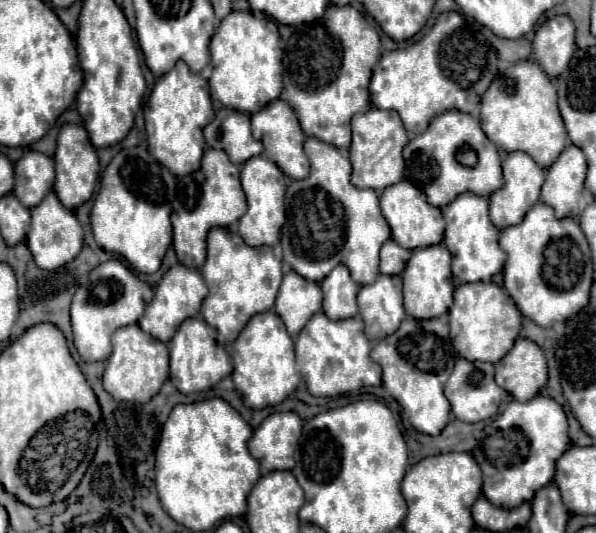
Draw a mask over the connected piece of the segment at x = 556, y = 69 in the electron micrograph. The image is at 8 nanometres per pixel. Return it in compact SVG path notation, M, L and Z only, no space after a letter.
M554 16L544 22L532 42L534 56L542 70L556 78L566 70L576 44L574 44L574 22L568 16Z

